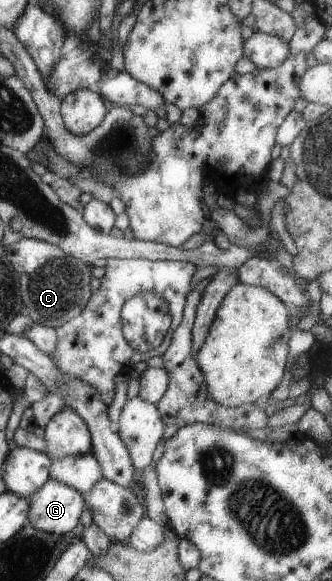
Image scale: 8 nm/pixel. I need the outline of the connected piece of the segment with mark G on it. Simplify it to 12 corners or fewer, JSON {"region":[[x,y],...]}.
{"region":[[49,478],[28,499],[37,530],[79,524],[82,492]]}

